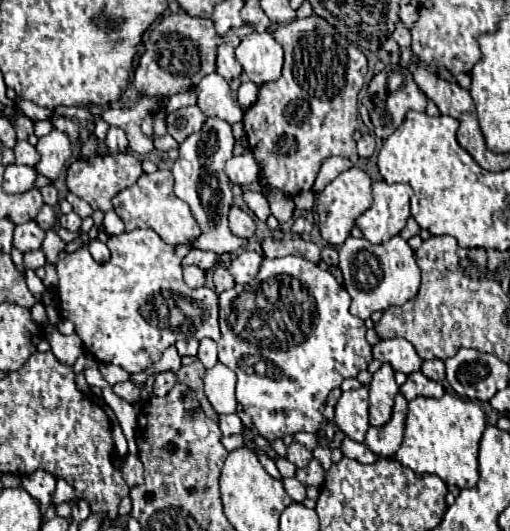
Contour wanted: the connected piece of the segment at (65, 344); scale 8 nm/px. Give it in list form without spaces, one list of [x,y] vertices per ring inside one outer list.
[[[48,325],[48,343],[52,347],[54,357],[66,365],[74,365],[76,359],[84,353],[84,347],[82,347],[82,341],[78,339],[78,335],[66,337],[66,335],[58,333],[54,325]]]

